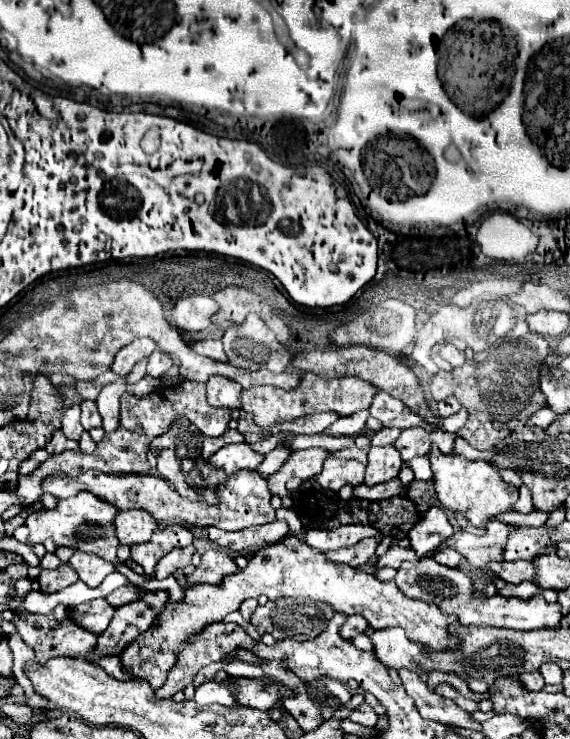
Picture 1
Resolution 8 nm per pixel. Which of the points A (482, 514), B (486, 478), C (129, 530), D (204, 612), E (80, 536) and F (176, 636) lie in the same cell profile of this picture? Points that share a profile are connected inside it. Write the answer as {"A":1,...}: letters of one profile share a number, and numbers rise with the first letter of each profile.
{"A":1,"B":1,"C":2,"D":3,"E":4,"F":3}

